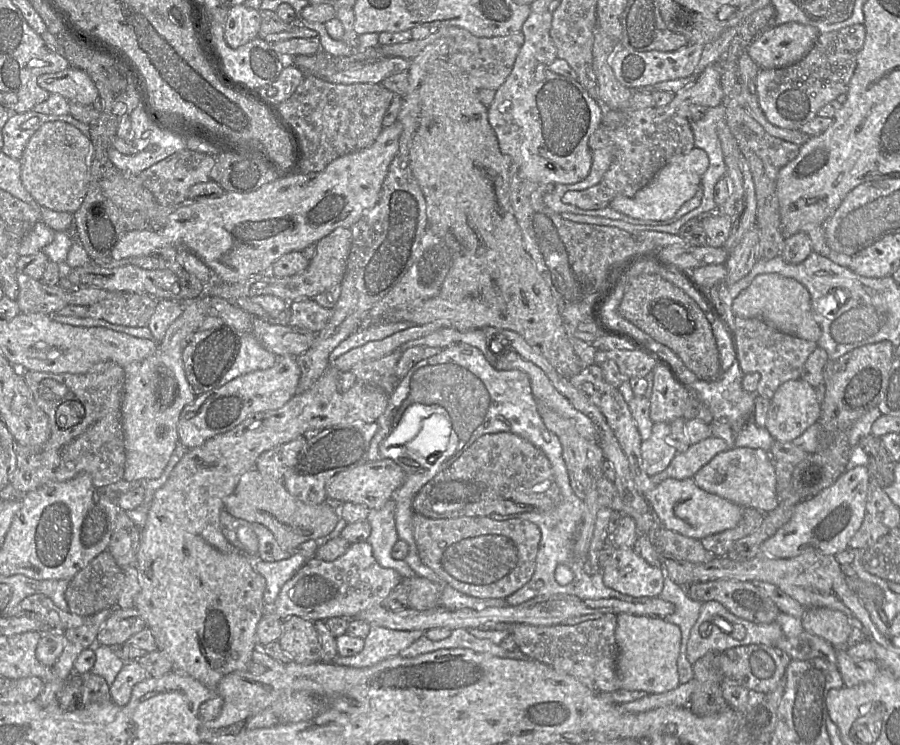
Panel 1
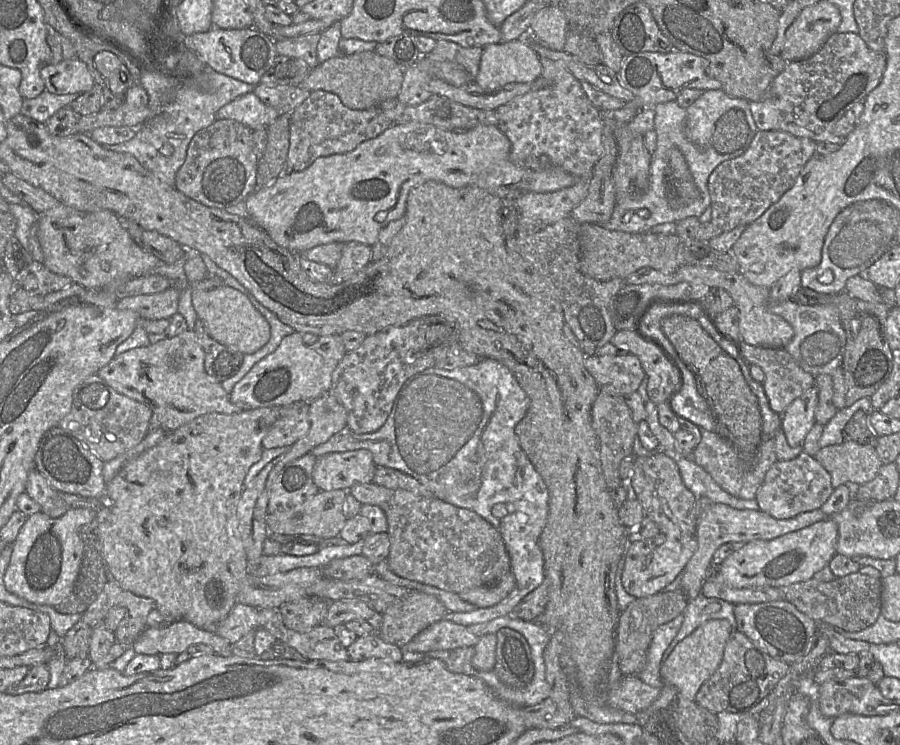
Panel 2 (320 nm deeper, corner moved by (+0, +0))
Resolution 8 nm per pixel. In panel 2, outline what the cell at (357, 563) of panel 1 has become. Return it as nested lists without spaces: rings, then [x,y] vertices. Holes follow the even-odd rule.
[[[236,603],[228,615],[214,627],[213,631],[232,645],[257,628],[259,628],[258,609]]]

